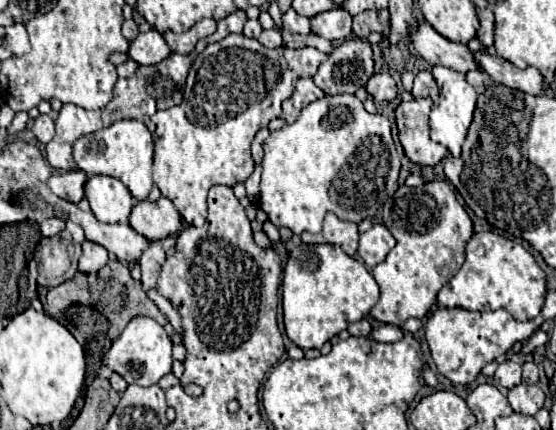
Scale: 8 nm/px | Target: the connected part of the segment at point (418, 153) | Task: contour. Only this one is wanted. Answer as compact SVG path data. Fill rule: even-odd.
M429 97L401 103L397 107L397 129L405 155L417 165L433 167L447 155L447 149L429 137L429 109Z

